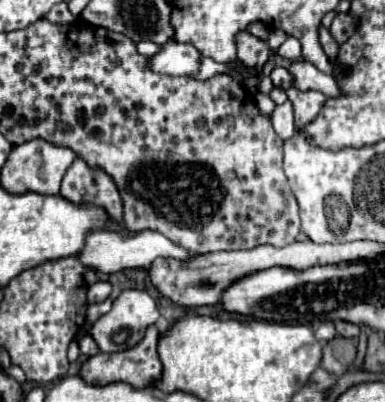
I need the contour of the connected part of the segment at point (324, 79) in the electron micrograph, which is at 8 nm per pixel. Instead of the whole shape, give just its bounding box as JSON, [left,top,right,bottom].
[289,61,341,97]

